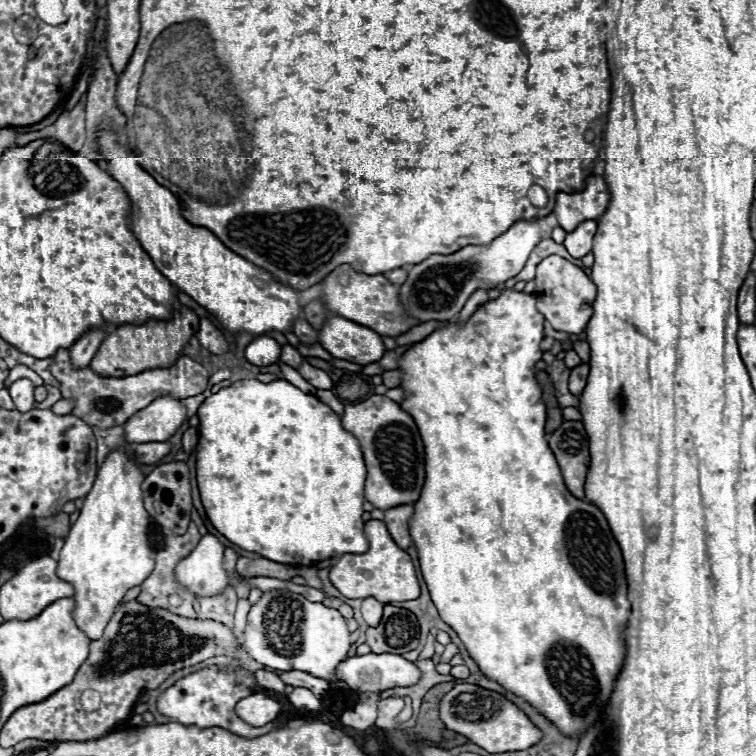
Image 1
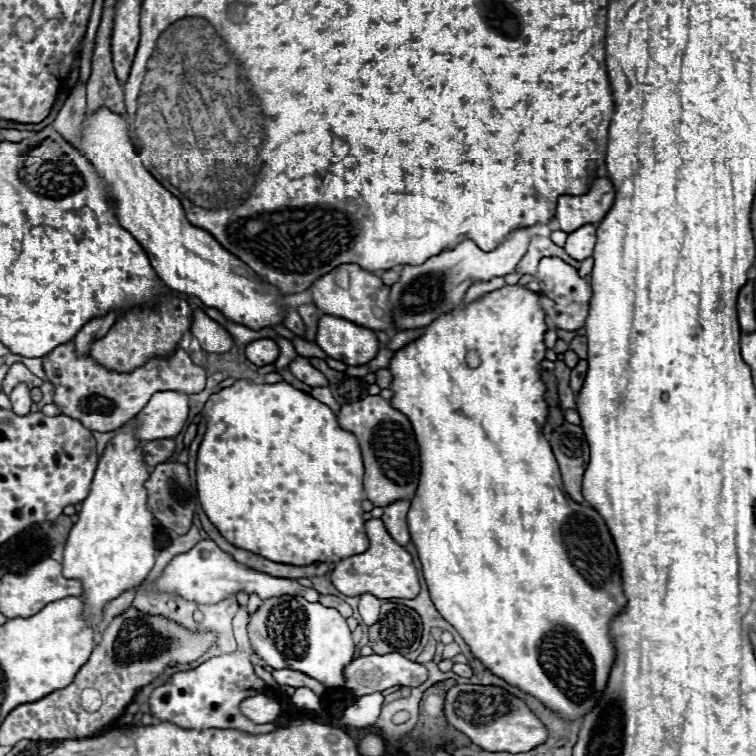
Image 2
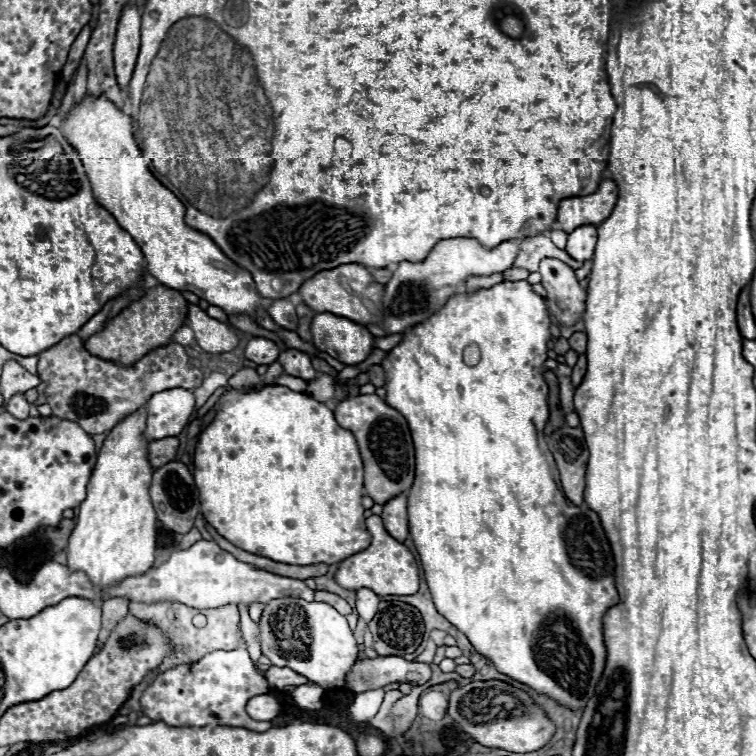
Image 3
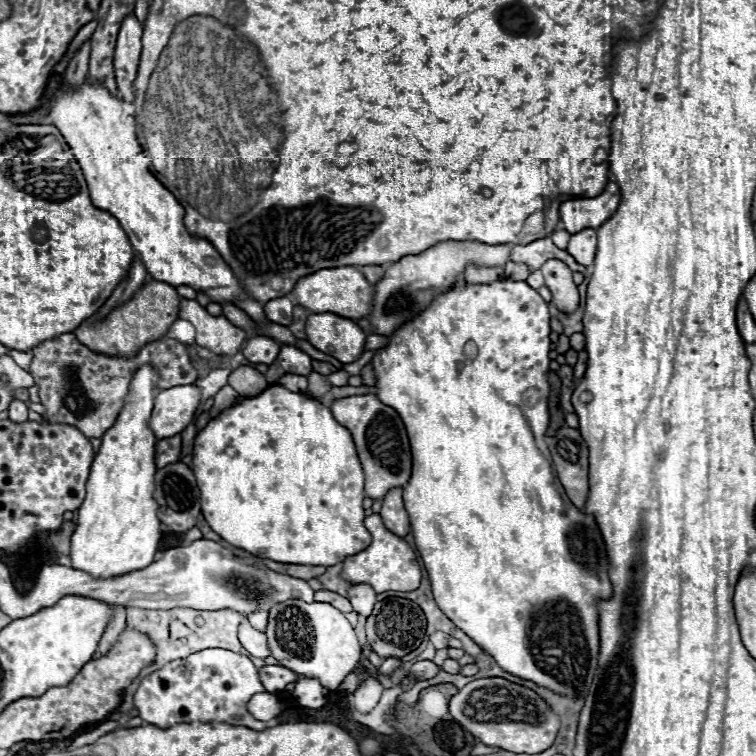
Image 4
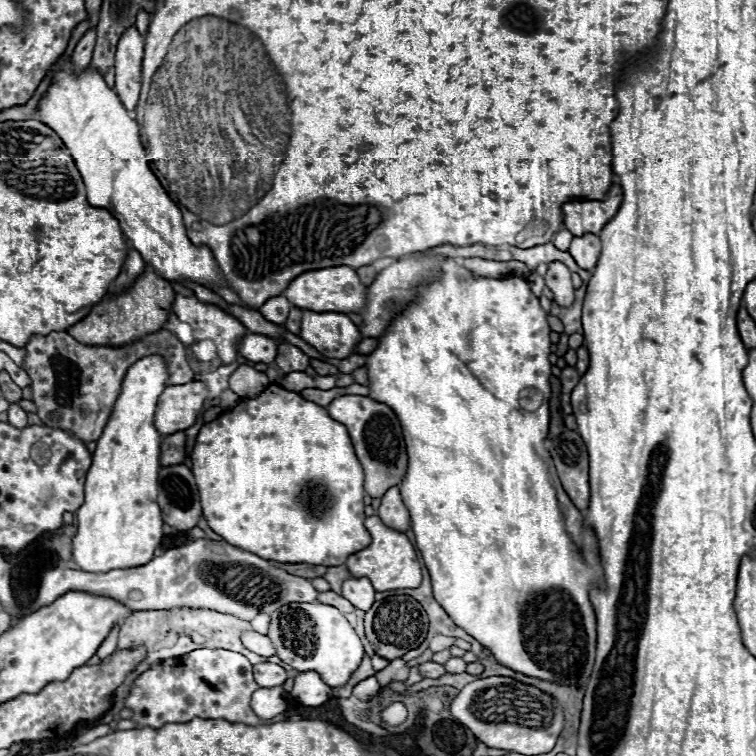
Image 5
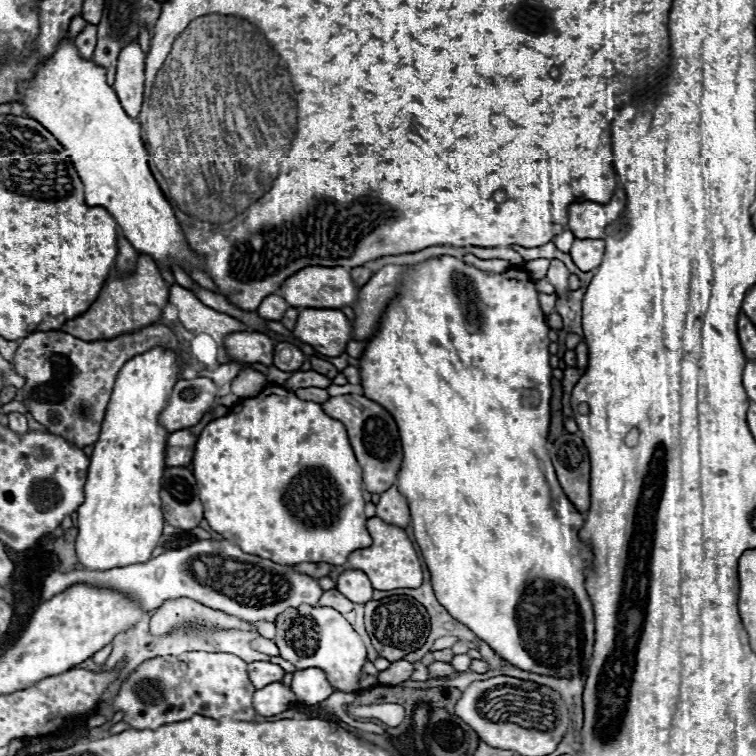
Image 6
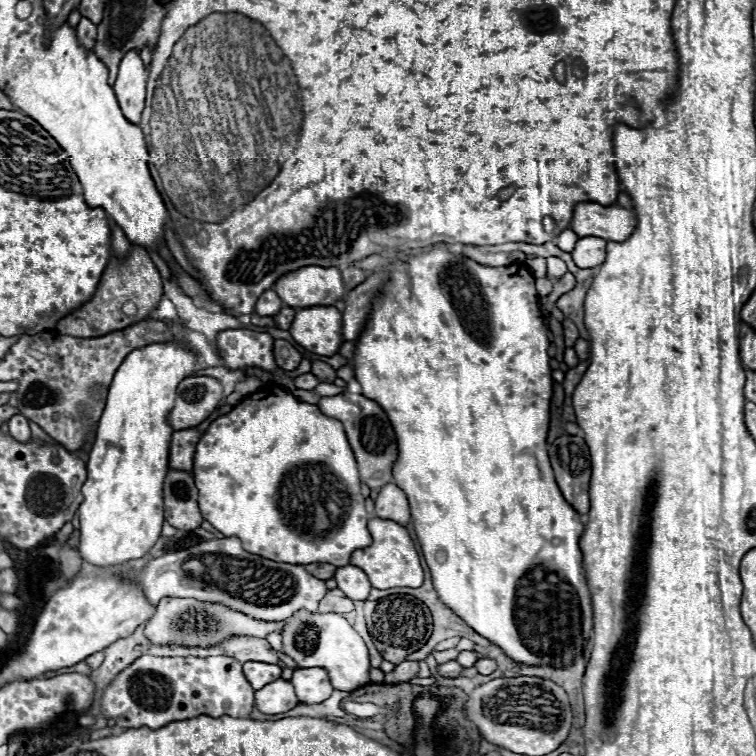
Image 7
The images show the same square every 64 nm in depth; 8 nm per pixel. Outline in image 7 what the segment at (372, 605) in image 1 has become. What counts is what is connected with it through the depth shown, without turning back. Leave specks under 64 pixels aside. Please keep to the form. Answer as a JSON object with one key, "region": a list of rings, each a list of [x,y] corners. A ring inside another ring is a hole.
{"region":[[[342,566],[336,570],[336,582],[338,588],[350,598],[350,600],[366,600],[370,594],[370,582],[368,576],[358,566]]]}

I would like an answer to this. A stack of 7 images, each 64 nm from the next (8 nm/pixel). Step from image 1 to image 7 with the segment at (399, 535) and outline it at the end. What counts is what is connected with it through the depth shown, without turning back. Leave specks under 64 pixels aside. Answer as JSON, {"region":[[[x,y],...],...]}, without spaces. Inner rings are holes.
{"region":[[[386,484],[378,492],[378,498],[376,498],[374,506],[376,506],[374,516],[378,516],[378,518],[394,520],[394,522],[398,522],[402,526],[406,526],[408,520],[410,520],[408,500],[406,500],[404,492],[396,484]]]}

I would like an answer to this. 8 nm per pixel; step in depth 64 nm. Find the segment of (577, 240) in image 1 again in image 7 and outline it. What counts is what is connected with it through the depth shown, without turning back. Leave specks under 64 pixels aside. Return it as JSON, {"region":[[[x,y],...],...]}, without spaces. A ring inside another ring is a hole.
{"region":[[[580,238],[572,250],[572,258],[580,268],[596,268],[606,260],[606,240],[602,238]]]}

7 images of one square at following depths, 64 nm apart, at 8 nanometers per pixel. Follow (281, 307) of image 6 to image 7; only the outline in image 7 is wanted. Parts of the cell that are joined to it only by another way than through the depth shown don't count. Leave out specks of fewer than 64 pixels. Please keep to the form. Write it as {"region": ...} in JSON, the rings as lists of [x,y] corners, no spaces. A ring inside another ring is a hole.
{"region":[[[266,290],[258,300],[256,300],[256,314],[260,316],[272,316],[282,308],[282,300],[278,298],[278,294],[274,290]]]}

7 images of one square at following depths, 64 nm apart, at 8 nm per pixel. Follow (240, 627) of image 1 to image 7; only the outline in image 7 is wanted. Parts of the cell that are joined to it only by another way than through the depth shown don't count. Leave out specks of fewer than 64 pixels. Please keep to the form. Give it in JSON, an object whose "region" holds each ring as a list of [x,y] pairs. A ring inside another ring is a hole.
{"region":[[[140,656],[130,666],[126,666],[116,678],[102,690],[100,696],[100,714],[106,720],[114,720],[120,728],[160,728],[174,720],[188,720],[196,716],[234,716],[246,718],[252,712],[254,690],[248,686],[242,664],[230,656],[210,656],[210,658],[158,658],[158,656]]]}

